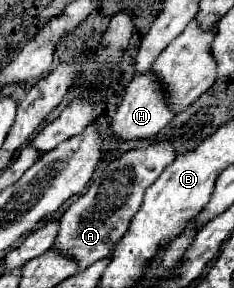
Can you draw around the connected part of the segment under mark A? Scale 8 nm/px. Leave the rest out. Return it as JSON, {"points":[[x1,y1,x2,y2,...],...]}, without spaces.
{"points":[[149,141,143,149,131,149,115,161,105,163,85,193,79,195,63,213,59,233,51,249,73,259,77,263,77,271,85,271,95,261,105,259,113,251,115,243,125,235,131,217,139,211,145,189,157,181,157,177,169,163,175,161,175,157,173,143]]}

